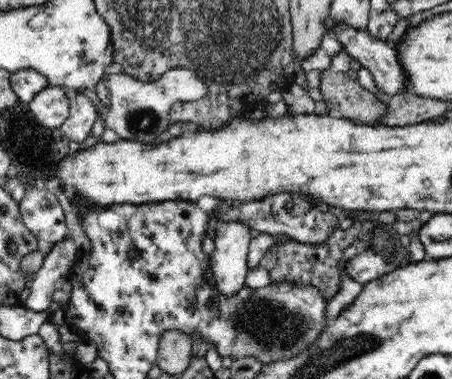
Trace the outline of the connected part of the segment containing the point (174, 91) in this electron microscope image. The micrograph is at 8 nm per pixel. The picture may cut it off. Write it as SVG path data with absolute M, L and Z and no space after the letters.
M180 66L167 70L150 83L139 82L122 72L110 75L107 82L110 106L103 110L104 124L115 130L122 139L151 146L163 142L160 135L172 125L169 114L174 102L202 100L210 92L210 88L204 85L204 81L193 70Z

